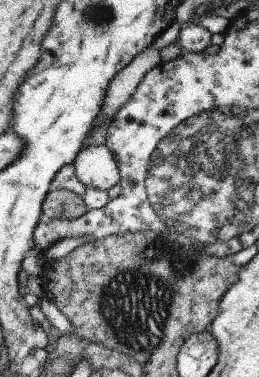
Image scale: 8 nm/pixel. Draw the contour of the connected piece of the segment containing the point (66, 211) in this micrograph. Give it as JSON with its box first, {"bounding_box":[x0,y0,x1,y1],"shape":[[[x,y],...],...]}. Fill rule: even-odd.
{"bounding_box":[41,189,86,220],"shape":[[[66,189],[50,190],[41,206],[41,213],[50,220],[72,220],[81,217],[86,212],[81,196],[76,196]]]}

